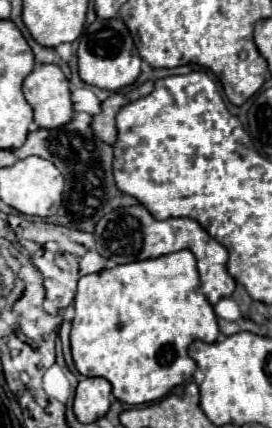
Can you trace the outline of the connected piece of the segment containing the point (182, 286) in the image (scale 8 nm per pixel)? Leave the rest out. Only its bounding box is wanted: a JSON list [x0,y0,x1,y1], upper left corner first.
[70,250,220,404]

